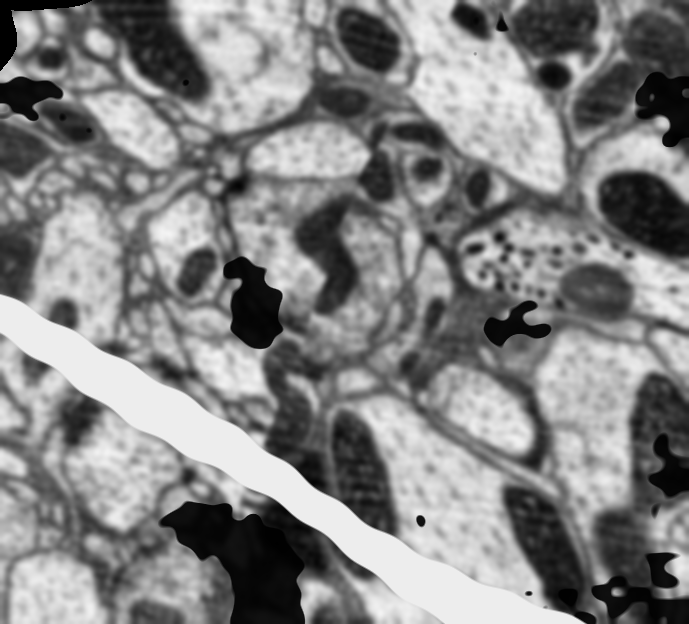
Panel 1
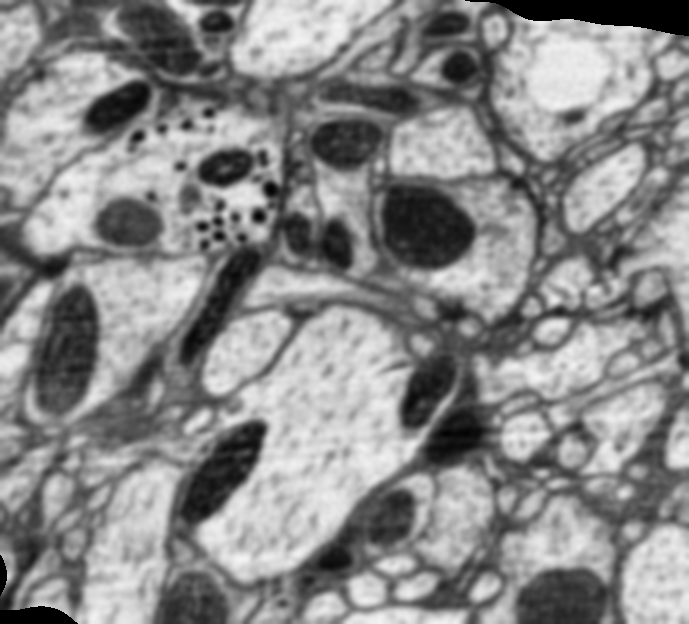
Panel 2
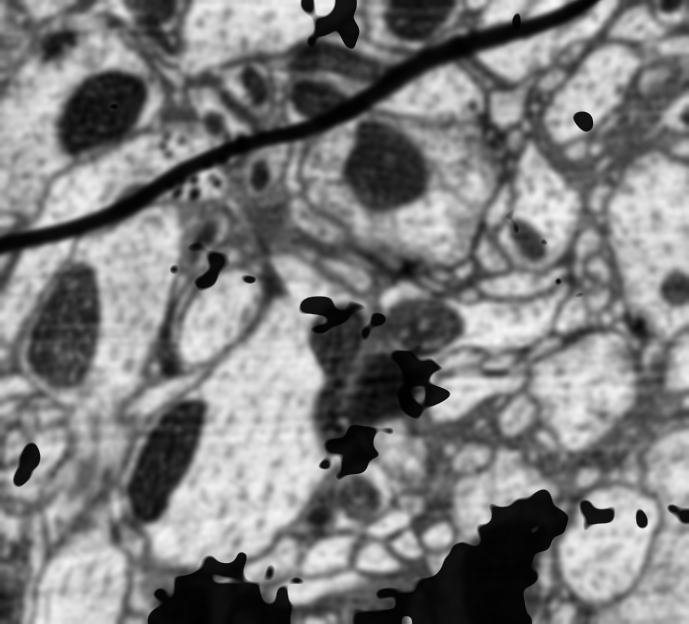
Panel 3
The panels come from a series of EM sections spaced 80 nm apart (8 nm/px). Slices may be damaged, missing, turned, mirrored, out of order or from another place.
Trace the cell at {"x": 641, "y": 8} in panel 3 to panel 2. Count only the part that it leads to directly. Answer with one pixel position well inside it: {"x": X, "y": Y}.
{"x": 658, "y": 108}

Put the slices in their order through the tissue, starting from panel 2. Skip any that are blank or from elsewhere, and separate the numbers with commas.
2, 3, 1

